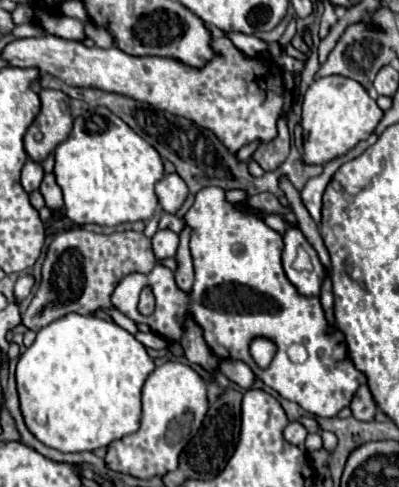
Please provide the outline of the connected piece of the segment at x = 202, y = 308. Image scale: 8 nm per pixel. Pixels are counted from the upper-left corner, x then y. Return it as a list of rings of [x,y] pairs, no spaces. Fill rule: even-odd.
[[[206,187],[196,195],[194,205],[186,213],[186,225],[190,227],[190,253],[192,253],[194,273],[196,273],[192,295],[184,295],[176,287],[172,271],[168,267],[158,265],[148,275],[134,273],[134,275],[124,277],[116,285],[114,295],[112,295],[112,303],[116,305],[116,309],[122,311],[126,317],[130,317],[136,323],[148,323],[154,333],[166,337],[168,341],[180,341],[182,331],[184,331],[182,321],[188,313],[192,313],[196,323],[202,325],[204,339],[216,357],[244,361],[254,371],[254,375],[258,379],[262,379],[268,387],[278,391],[280,397],[298,403],[302,409],[306,409],[308,413],[318,415],[318,417],[336,417],[336,413],[340,409],[348,407],[354,393],[358,391],[358,387],[366,383],[366,377],[364,377],[364,373],[360,373],[354,367],[342,331],[336,325],[328,325],[324,309],[320,305],[320,297],[304,297],[288,281],[288,277],[282,269],[282,261],[280,261],[282,247],[284,247],[282,235],[276,233],[274,229],[270,229],[262,219],[258,219],[250,213],[236,211],[234,205],[230,205],[224,199],[224,191],[220,187]],[[144,287],[152,289],[152,295],[156,301],[156,309],[152,315],[138,313],[138,295],[142,293]],[[258,337],[264,337],[276,345],[276,353],[274,353],[274,359],[268,369],[260,369],[254,363],[252,355],[248,353],[250,341],[254,341]],[[292,343],[302,343],[306,347],[308,359],[304,363],[292,363],[288,359],[286,349]]]

